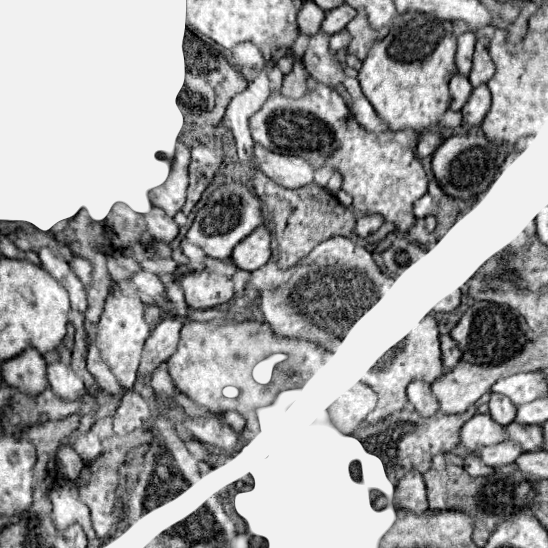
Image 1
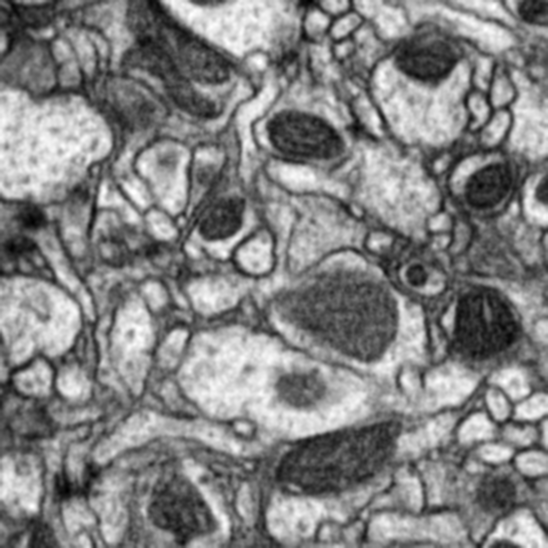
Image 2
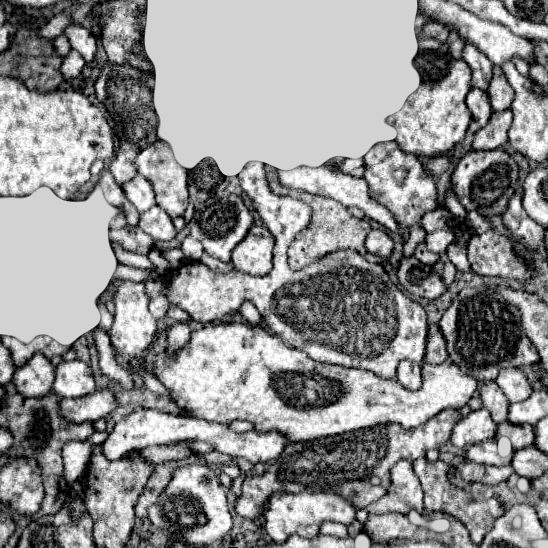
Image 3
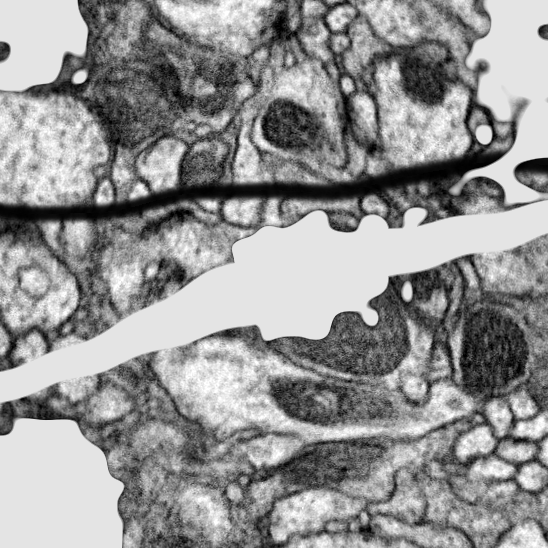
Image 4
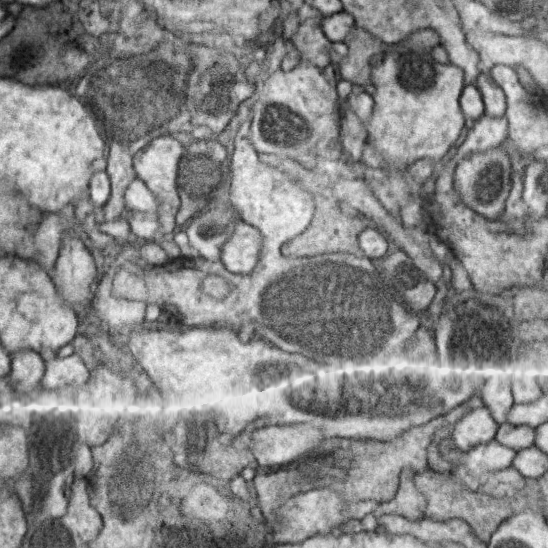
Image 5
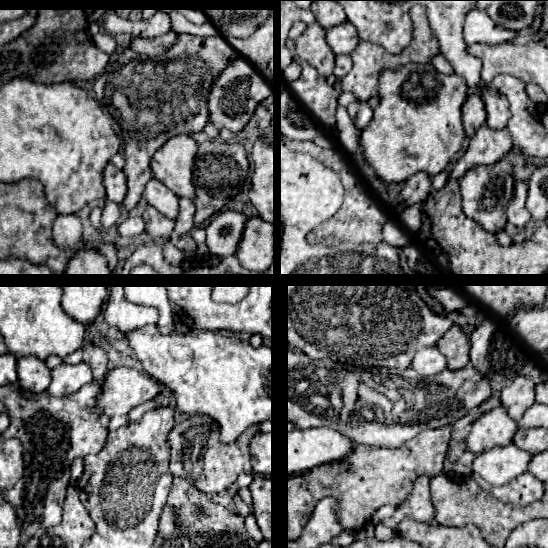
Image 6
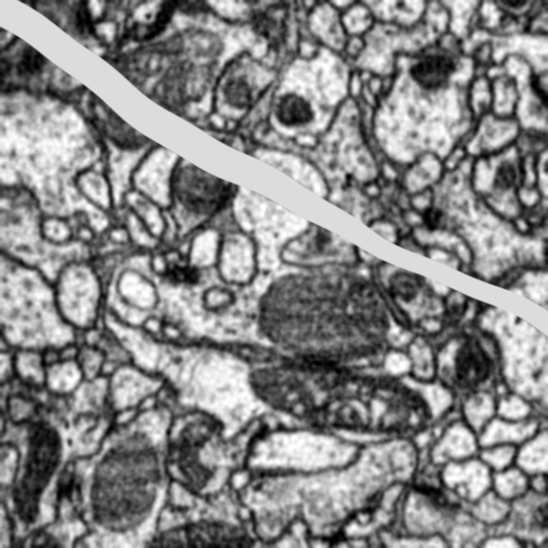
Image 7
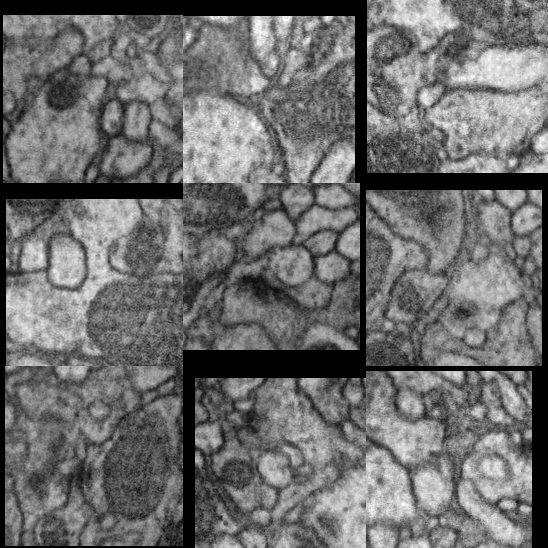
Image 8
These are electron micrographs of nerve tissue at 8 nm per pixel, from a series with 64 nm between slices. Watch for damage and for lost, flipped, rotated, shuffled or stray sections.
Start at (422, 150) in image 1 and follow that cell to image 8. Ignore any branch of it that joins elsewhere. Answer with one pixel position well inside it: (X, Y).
(238, 385)

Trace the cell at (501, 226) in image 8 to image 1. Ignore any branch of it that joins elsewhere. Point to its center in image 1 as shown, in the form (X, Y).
(323, 65)

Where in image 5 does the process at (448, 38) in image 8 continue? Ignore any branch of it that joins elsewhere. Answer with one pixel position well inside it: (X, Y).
(194, 444)

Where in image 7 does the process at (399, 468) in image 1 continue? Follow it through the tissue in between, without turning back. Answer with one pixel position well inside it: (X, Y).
(325, 500)

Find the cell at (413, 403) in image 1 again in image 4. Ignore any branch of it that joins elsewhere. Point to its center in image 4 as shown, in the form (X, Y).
(415, 388)

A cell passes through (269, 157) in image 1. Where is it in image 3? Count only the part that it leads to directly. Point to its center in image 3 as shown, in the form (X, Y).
(306, 177)

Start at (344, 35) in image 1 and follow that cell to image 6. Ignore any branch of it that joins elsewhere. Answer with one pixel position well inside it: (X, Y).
(343, 62)

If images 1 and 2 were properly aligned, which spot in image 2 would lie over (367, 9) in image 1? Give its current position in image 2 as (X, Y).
(375, 18)

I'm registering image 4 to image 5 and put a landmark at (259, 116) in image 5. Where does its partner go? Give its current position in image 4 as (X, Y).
(263, 114)

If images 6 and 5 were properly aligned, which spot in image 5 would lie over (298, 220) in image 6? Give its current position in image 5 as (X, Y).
(272, 231)

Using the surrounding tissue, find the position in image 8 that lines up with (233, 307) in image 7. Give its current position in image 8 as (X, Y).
(62, 311)

